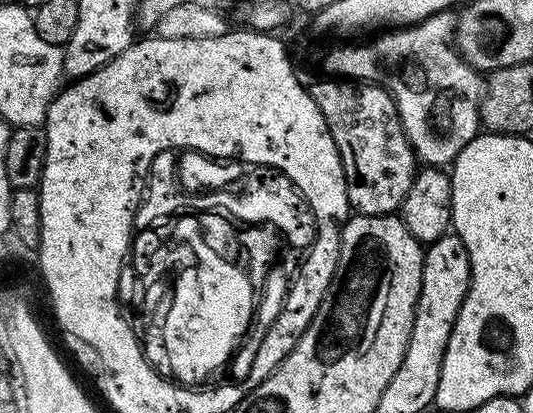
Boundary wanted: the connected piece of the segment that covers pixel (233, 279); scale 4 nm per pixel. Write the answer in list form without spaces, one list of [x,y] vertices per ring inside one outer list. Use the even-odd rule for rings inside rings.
[[[203,255],[204,263],[200,270],[195,273],[191,273],[186,276],[185,279],[180,279],[180,285],[176,289],[176,299],[173,299],[173,308],[169,311],[168,318],[158,318],[158,328],[160,328],[160,346],[164,349],[164,358],[168,361],[168,370],[167,373],[171,375],[175,381],[189,387],[195,387],[197,384],[204,384],[208,377],[211,376],[215,370],[220,370],[229,365],[230,359],[233,354],[236,352],[237,346],[244,341],[246,335],[249,333],[250,327],[253,325],[253,315],[254,315],[254,300],[252,302],[252,289],[254,288],[253,279],[245,281],[244,277],[248,275],[248,272],[245,274],[240,274],[239,265],[233,261],[231,257],[225,261],[220,261],[220,258],[215,256],[206,256]]]

